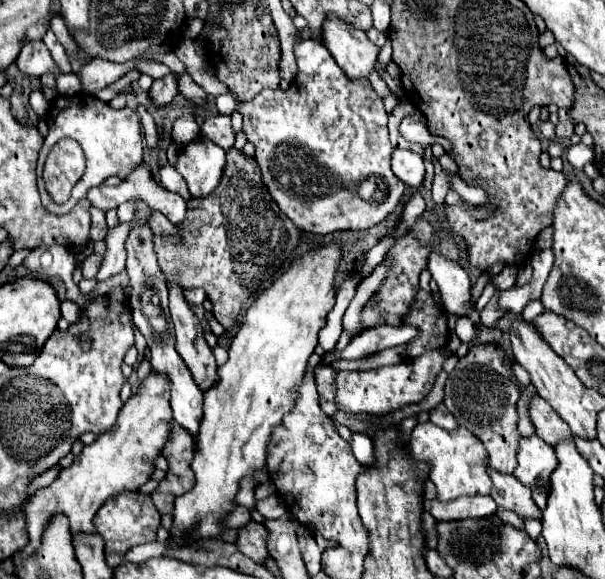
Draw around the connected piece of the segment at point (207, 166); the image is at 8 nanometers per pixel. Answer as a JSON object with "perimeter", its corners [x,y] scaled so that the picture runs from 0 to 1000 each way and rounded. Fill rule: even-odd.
{"perimeter":[[[329,237],[296,257],[289,292],[302,302],[319,344],[349,337],[362,316],[369,275],[372,261],[342,237]]]}

